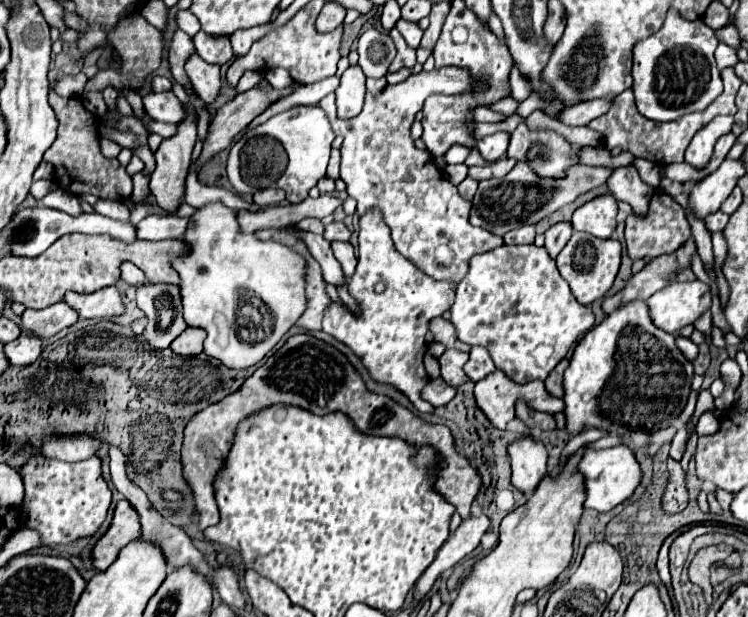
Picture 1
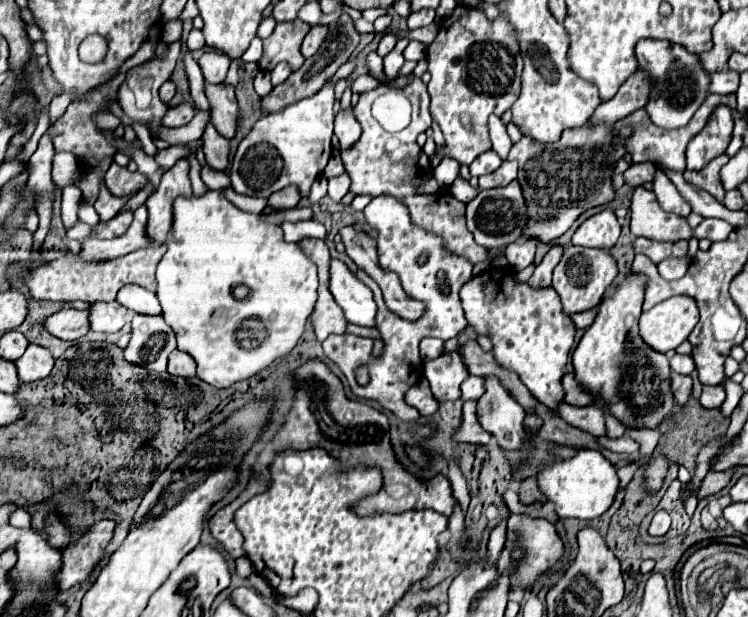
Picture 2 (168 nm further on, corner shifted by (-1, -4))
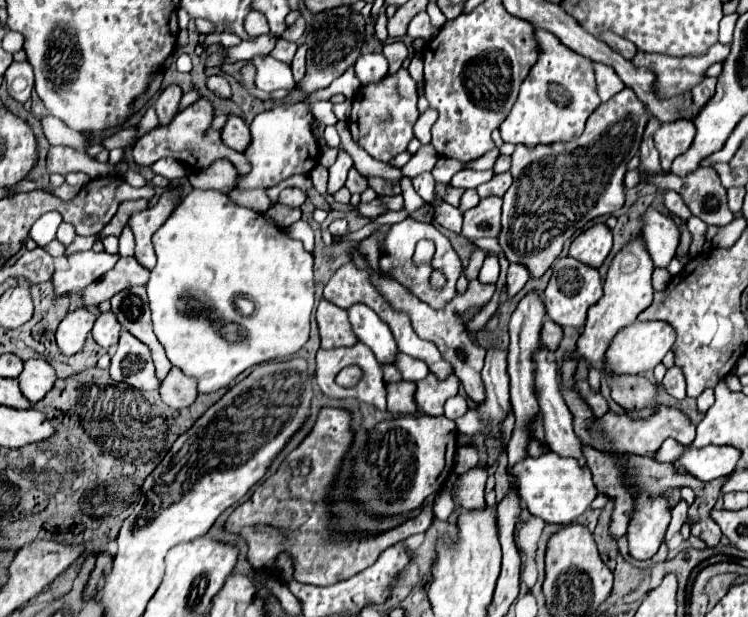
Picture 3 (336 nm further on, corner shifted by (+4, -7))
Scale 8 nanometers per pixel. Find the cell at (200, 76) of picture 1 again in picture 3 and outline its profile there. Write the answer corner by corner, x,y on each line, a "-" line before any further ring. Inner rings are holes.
229,116
225,128
221,130
221,138
223,144
237,150
237,152
245,152
247,146
251,144
251,132
249,126
239,118
239,116

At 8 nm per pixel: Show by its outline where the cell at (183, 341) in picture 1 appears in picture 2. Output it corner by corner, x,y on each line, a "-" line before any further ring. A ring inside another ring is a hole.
174,349
170,353
170,361
168,361
168,373
170,375
178,375
178,377
194,377
196,373
196,365
194,365
194,359
186,353
186,351
180,351
180,349

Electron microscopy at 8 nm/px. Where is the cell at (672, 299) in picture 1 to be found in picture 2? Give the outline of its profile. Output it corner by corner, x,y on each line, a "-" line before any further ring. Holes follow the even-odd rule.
676,295
640,315
640,333
650,347
666,353
686,341
698,321
700,315
694,299

